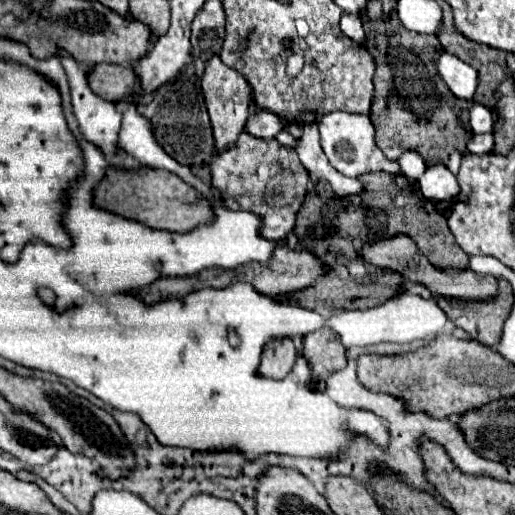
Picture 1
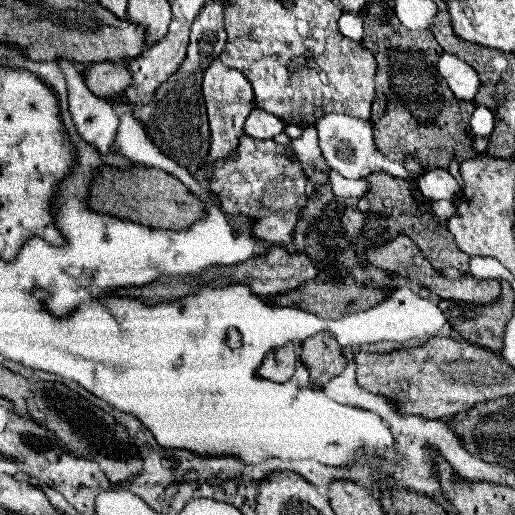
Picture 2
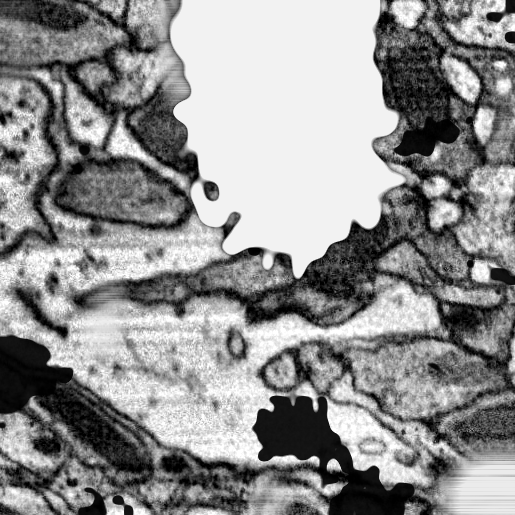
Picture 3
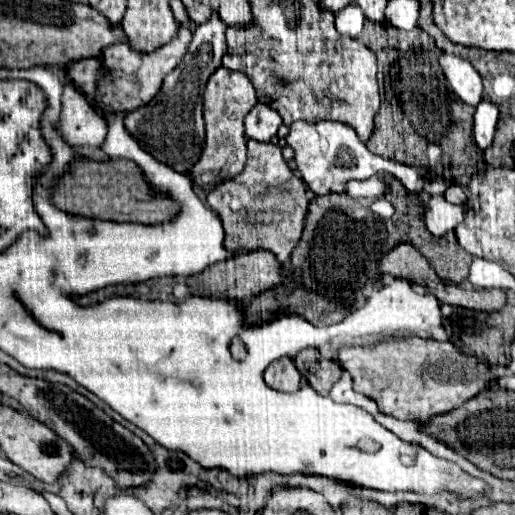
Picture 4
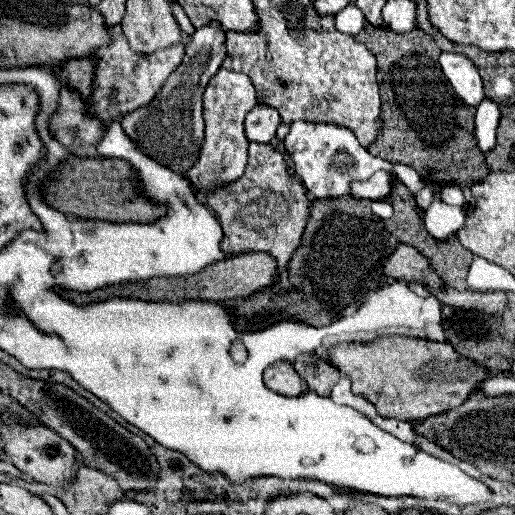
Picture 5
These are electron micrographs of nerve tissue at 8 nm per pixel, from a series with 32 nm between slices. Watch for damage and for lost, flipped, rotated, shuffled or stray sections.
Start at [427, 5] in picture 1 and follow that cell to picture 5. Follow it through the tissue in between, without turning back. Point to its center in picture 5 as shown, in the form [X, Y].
[400, 15]

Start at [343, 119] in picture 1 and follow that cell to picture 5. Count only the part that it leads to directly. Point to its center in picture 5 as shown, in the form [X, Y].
[328, 158]

